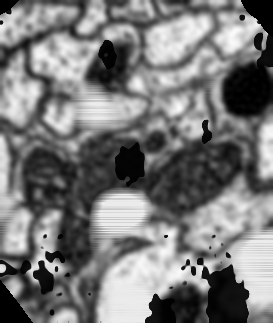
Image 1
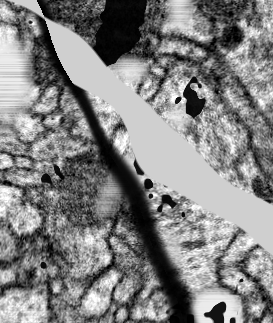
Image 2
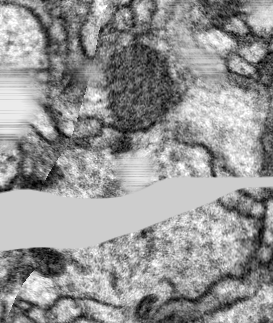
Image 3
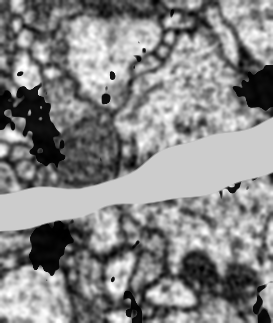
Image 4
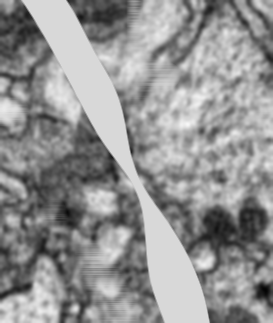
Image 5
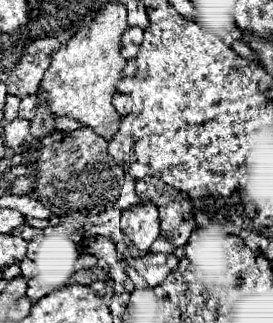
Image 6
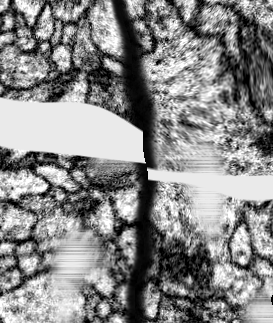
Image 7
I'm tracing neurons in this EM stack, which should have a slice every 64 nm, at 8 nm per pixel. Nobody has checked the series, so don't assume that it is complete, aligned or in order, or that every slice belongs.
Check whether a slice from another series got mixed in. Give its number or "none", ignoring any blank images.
1

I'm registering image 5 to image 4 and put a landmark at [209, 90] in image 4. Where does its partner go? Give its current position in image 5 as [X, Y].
[236, 79]

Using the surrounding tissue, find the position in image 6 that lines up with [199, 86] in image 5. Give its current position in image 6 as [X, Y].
[166, 87]

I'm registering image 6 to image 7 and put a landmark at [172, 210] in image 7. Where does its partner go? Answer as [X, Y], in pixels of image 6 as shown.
[198, 171]

